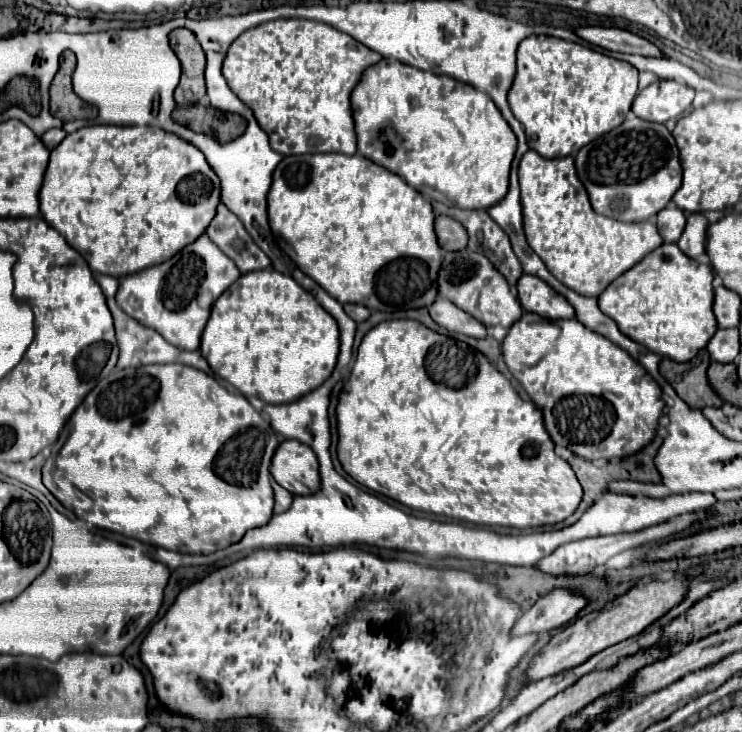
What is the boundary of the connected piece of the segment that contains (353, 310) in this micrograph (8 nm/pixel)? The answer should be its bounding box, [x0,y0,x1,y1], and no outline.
[344,305,370,323]

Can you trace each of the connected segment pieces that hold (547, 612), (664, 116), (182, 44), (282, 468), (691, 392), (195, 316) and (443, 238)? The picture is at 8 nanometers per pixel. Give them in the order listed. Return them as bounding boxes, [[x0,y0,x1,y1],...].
[[514,589,588,635],[632,81,692,123],[170,29,208,105],[270,441,318,495],[660,349,722,409],[116,233,240,351],[434,217,468,251]]

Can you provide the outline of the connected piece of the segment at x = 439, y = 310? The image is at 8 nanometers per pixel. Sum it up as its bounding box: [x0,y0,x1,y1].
[428,299,486,339]

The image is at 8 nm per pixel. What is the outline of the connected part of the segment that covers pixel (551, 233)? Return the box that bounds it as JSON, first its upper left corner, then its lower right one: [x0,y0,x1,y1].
[518,149,662,297]

